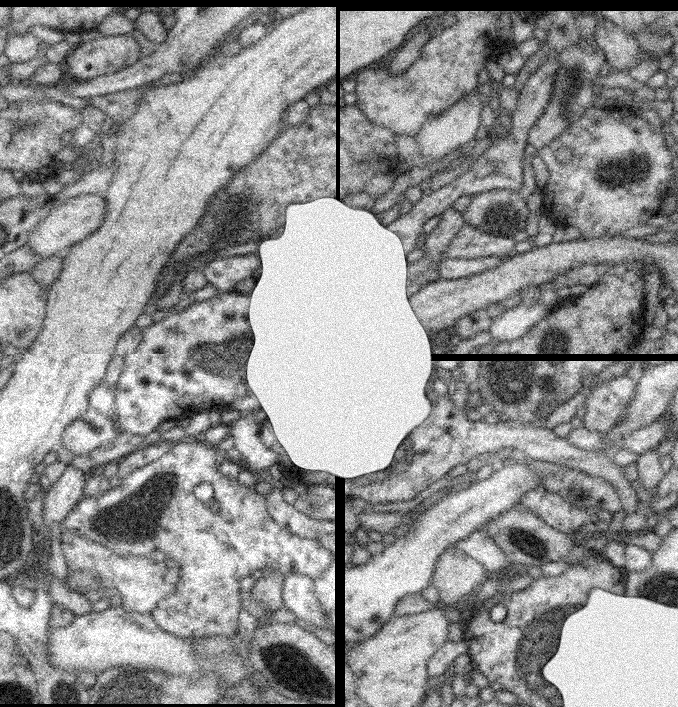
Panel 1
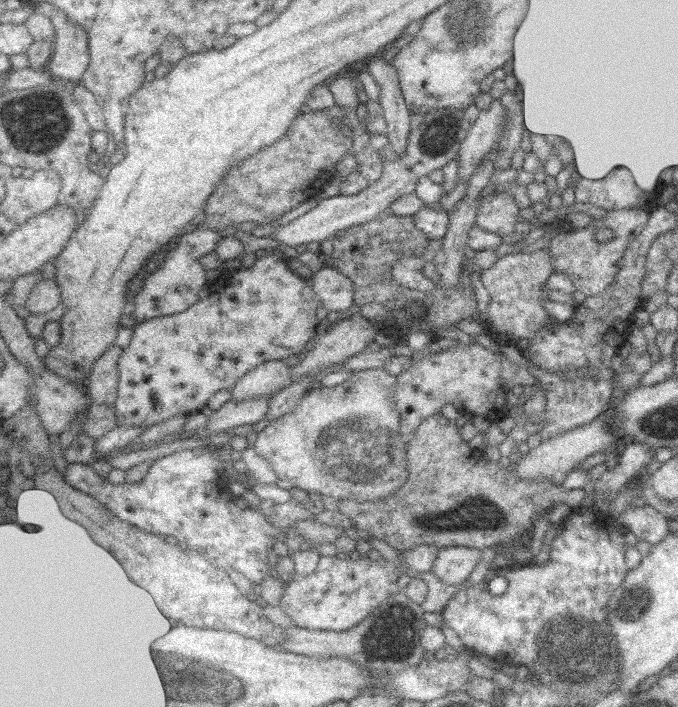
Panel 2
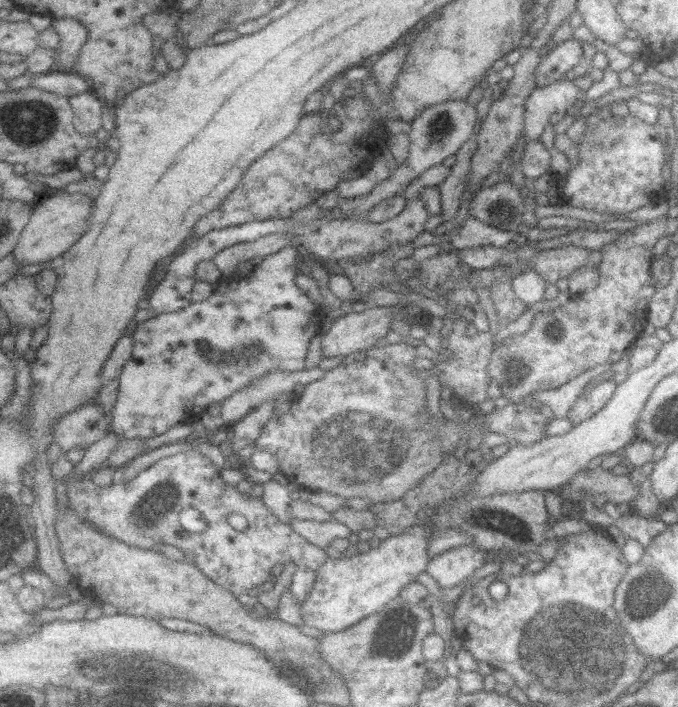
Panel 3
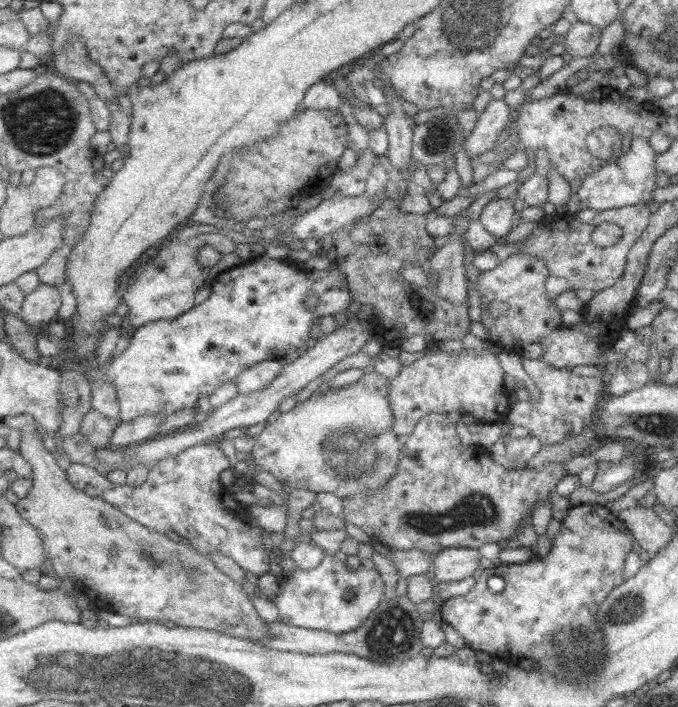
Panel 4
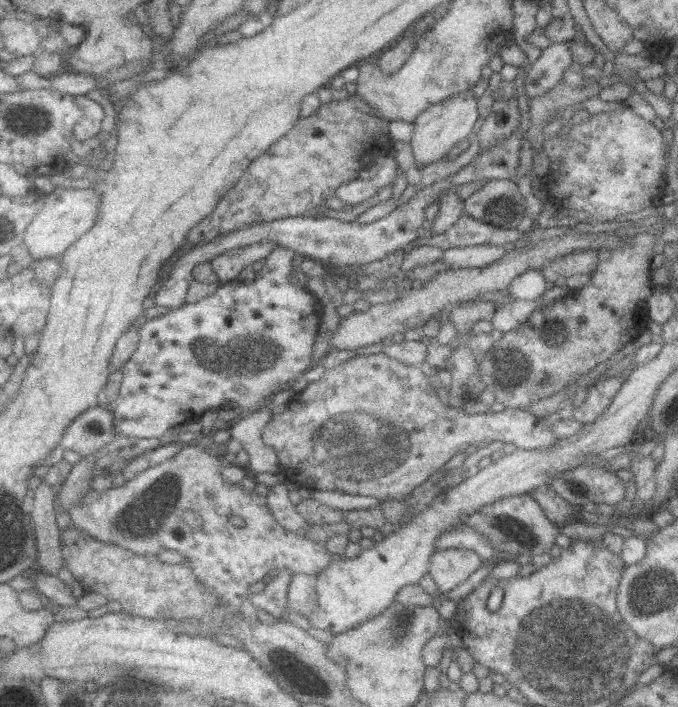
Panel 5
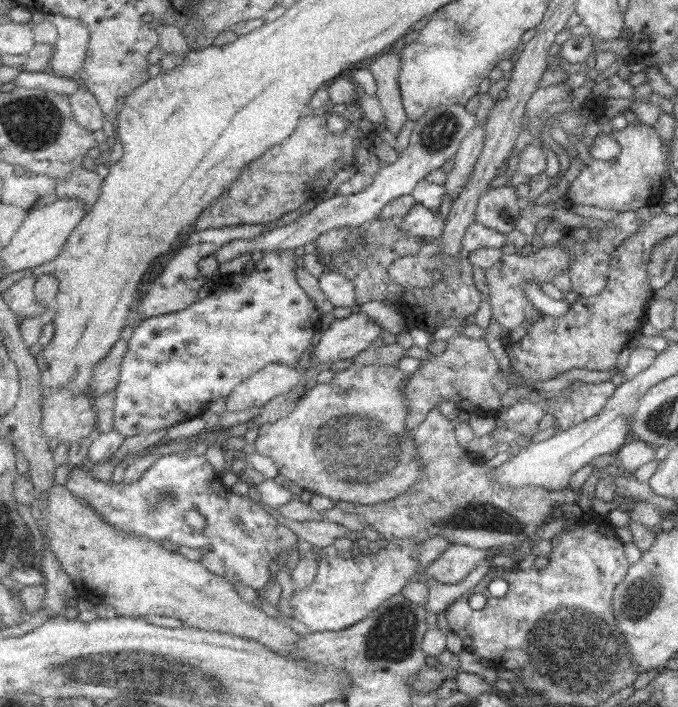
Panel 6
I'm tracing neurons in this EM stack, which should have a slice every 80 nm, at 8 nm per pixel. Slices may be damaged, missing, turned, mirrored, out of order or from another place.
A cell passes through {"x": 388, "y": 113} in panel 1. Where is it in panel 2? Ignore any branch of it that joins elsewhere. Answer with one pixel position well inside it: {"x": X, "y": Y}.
{"x": 481, "y": 27}

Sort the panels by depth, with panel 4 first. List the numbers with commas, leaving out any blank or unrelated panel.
4, 2, 6, 3, 5, 1

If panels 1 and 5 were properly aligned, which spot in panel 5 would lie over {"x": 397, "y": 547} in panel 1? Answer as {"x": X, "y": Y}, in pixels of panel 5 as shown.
{"x": 392, "y": 540}

